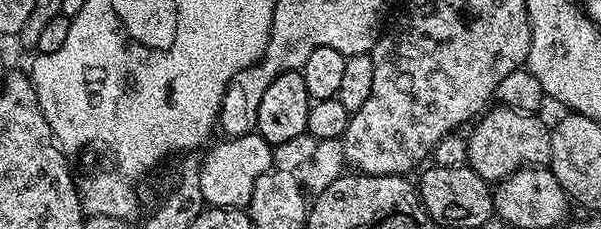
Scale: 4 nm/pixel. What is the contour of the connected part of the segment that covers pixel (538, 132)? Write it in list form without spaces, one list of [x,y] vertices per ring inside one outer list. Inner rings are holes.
[[[496,108],[480,114],[472,126],[474,129],[470,131],[469,142],[465,145],[469,168],[474,169],[485,181],[496,183],[526,167],[548,166],[551,160],[550,126],[545,126],[540,121],[540,116],[532,113],[522,113],[519,109]]]

